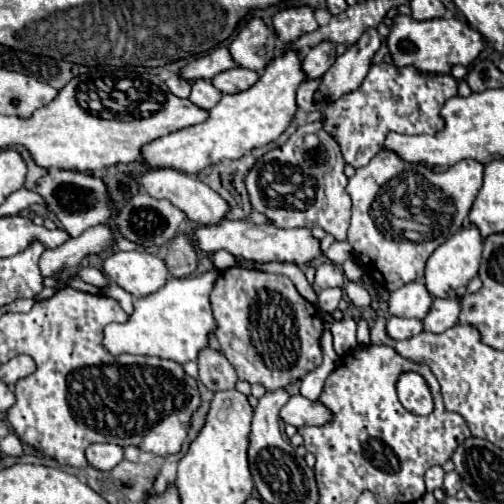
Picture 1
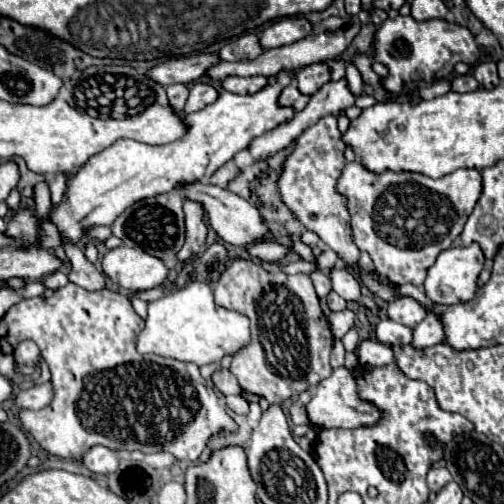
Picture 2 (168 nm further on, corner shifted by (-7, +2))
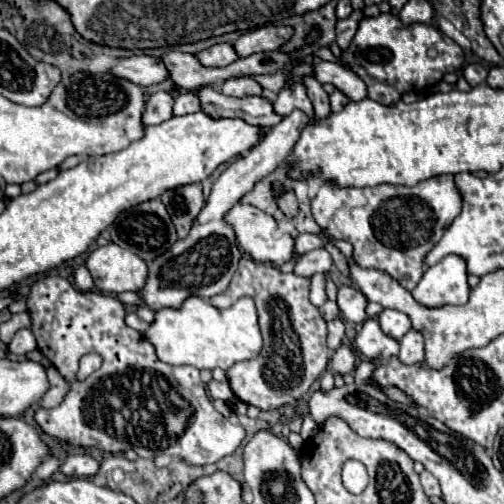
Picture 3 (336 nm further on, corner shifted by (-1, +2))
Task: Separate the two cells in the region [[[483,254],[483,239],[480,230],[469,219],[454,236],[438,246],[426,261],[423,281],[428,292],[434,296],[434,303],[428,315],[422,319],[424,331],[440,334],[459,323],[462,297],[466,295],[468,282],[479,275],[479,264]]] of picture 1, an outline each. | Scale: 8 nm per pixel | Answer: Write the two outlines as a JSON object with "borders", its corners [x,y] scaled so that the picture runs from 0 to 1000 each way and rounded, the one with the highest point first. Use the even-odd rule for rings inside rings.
{"borders":[[[[931,435],[919,438],[919,448],[901,468],[869,488],[845,518],[839,558],[849,579],[863,591],[921,589],[929,560],[950,546],[950,524],[958,504],[958,474],[952,456]]],[[[917,589],[863,591],[849,625],[837,633],[841,657],[873,663],[911,641]]]]}

